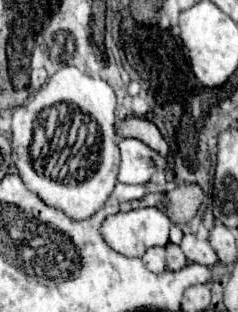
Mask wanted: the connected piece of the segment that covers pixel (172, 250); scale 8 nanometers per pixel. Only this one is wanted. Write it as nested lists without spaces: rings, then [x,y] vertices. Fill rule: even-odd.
[[[167,244],[165,250],[167,250],[167,268],[169,270],[181,270],[187,266],[187,258],[177,244]]]

